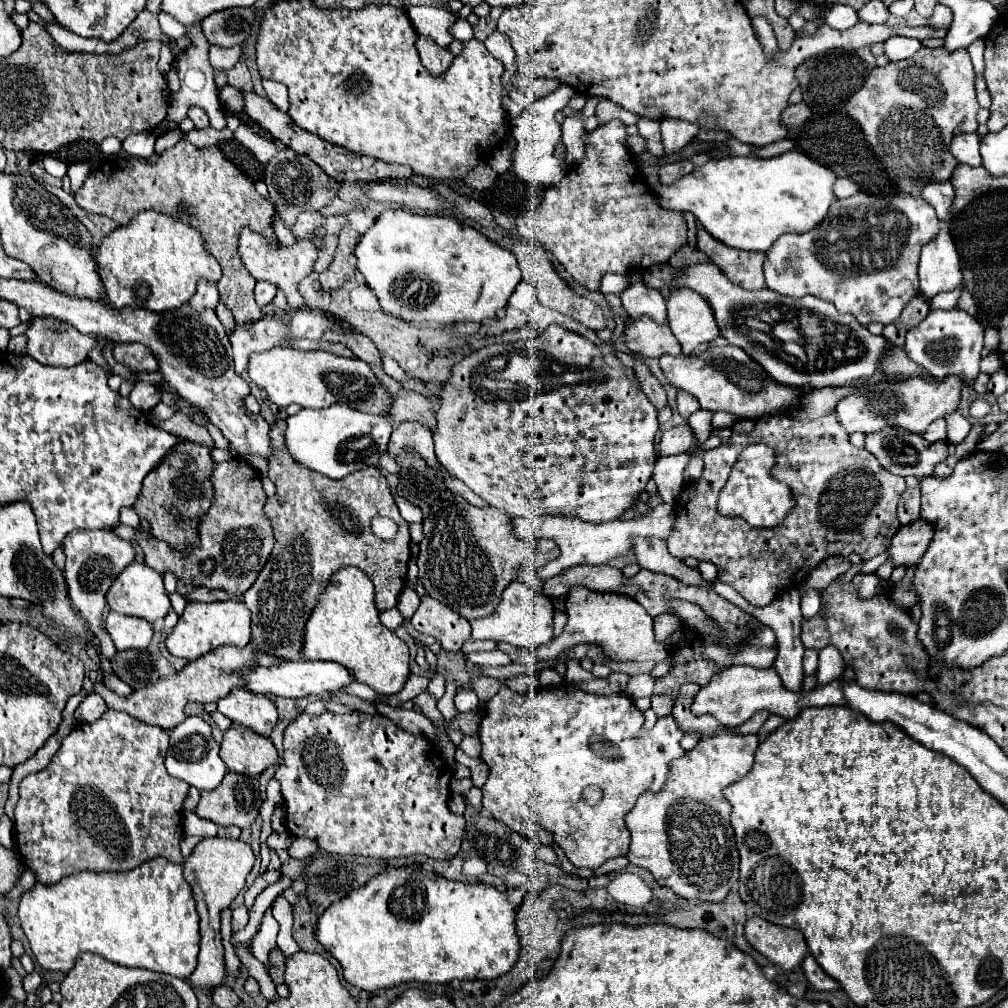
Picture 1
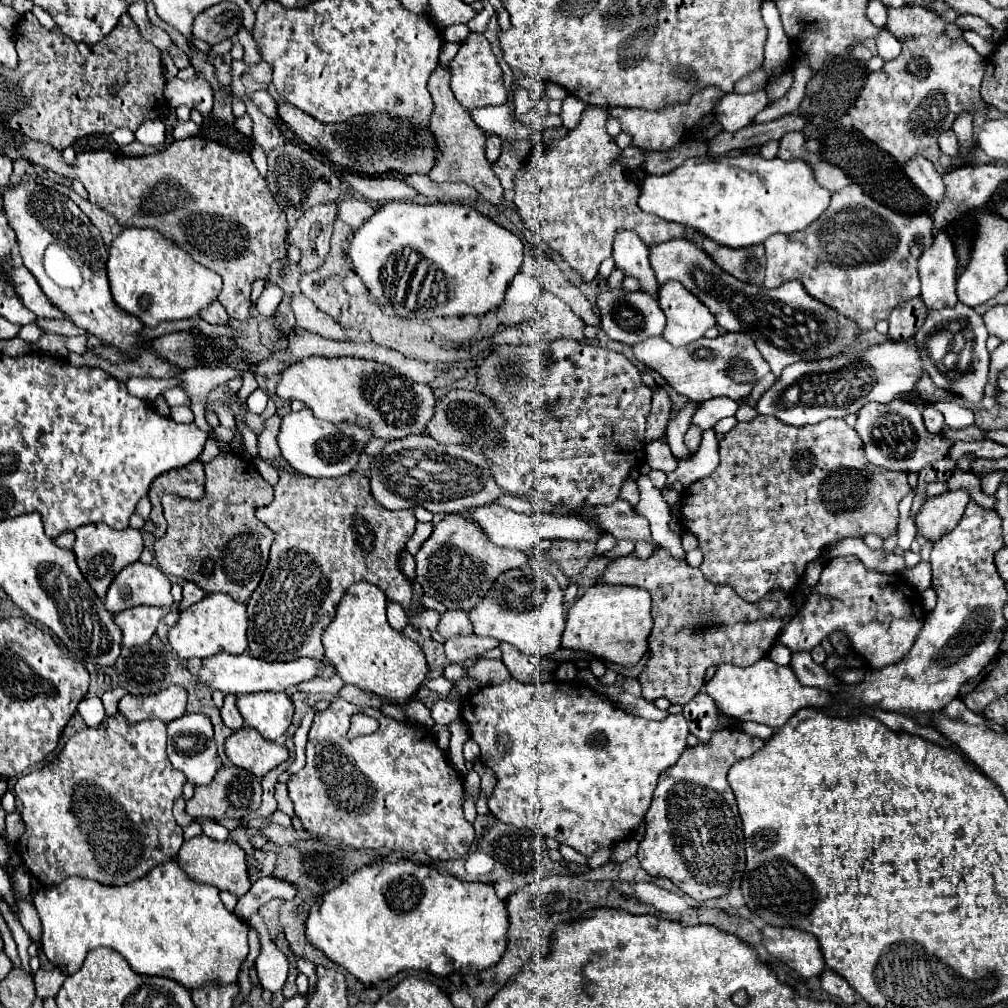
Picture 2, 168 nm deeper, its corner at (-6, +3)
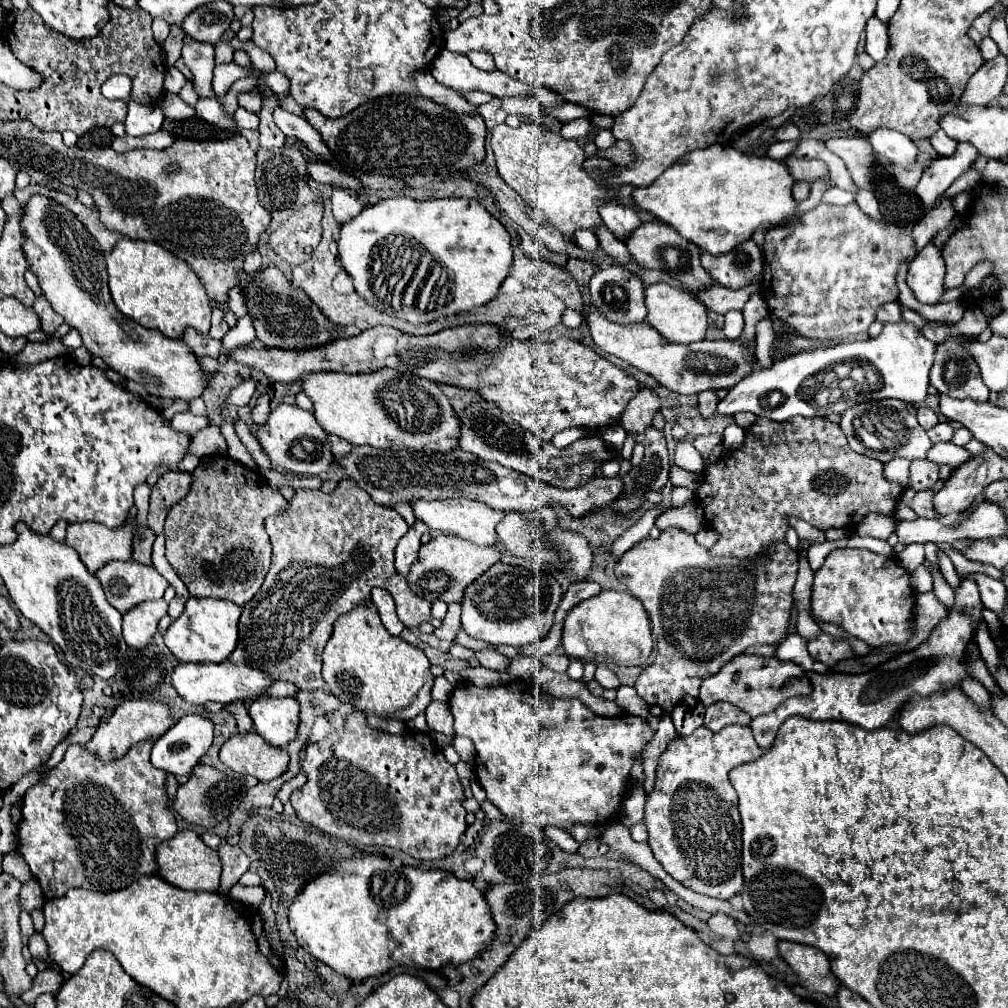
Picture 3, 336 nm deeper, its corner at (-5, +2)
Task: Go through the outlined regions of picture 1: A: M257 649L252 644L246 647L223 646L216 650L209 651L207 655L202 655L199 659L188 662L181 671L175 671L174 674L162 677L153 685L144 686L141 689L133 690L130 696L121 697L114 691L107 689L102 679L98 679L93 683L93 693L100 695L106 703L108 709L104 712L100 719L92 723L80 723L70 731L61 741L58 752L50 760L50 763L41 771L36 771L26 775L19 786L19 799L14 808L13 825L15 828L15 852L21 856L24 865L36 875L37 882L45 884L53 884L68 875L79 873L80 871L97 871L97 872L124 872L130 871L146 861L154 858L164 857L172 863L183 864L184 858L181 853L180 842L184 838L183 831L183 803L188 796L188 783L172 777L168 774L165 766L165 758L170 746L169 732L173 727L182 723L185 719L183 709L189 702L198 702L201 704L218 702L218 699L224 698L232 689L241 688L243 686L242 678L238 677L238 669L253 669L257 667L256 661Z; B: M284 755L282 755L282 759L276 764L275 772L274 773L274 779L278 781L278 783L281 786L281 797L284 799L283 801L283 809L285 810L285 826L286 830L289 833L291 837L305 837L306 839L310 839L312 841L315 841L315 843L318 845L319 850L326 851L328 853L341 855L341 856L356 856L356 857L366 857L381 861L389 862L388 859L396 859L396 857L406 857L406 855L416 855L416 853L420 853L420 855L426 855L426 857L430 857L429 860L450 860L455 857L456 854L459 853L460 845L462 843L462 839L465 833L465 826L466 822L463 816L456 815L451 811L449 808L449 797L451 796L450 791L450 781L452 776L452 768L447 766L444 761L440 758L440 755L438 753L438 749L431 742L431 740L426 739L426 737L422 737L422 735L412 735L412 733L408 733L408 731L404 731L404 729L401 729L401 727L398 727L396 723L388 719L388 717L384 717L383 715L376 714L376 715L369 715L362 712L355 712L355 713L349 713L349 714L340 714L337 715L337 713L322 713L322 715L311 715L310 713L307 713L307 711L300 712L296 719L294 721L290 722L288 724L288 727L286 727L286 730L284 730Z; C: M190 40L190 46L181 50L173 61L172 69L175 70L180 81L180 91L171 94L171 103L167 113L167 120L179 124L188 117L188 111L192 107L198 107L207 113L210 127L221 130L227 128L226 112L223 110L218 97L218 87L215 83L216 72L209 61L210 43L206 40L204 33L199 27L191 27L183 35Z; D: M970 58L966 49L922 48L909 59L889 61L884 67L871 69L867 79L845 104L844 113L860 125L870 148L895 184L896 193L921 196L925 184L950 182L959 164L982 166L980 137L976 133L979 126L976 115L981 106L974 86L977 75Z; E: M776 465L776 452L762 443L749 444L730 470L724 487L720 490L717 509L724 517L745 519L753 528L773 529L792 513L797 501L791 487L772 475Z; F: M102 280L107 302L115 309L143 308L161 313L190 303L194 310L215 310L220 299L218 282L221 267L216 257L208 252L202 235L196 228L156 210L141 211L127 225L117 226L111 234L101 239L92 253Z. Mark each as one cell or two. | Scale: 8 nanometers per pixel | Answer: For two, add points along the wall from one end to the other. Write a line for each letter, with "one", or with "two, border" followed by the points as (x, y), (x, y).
A: two, border (108, 709), (124, 710), (133, 717), (148, 724), (165, 728), (168, 732)
B: one
C: one
D: two, border (975, 132), (958, 133), (948, 145), (951, 155), (959, 163)
E: one
F: two, border (217, 283), (208, 278), (201, 277), (196, 282), (189, 302)

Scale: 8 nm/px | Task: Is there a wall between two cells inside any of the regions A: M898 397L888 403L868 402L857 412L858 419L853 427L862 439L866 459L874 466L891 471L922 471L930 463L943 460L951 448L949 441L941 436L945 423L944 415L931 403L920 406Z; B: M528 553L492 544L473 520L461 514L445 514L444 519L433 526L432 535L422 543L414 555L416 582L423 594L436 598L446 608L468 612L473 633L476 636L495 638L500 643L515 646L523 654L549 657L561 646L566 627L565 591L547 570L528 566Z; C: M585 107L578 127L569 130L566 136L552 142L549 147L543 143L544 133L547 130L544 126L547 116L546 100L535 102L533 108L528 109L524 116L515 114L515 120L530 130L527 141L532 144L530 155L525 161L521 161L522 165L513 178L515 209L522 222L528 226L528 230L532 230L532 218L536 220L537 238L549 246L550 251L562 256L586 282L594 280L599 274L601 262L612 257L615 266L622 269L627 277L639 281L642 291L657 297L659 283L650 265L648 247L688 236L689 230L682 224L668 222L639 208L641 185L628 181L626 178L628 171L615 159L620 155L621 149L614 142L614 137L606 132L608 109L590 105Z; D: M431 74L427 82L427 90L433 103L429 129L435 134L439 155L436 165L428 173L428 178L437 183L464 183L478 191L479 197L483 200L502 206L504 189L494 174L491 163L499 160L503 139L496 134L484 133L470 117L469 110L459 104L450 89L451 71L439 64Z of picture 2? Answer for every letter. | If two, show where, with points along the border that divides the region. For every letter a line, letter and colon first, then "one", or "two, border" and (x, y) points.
A: two, border (922, 406), (920, 409), (921, 418), (925, 428), (933, 433), (940, 433)
B: two, border (524, 567), (511, 567), (504, 571), (491, 584), (482, 598), (467, 611)
C: two, border (647, 247), (635, 231), (623, 228), (616, 233), (612, 240), (612, 256)
D: two, border (485, 133), (484, 154), (490, 163)

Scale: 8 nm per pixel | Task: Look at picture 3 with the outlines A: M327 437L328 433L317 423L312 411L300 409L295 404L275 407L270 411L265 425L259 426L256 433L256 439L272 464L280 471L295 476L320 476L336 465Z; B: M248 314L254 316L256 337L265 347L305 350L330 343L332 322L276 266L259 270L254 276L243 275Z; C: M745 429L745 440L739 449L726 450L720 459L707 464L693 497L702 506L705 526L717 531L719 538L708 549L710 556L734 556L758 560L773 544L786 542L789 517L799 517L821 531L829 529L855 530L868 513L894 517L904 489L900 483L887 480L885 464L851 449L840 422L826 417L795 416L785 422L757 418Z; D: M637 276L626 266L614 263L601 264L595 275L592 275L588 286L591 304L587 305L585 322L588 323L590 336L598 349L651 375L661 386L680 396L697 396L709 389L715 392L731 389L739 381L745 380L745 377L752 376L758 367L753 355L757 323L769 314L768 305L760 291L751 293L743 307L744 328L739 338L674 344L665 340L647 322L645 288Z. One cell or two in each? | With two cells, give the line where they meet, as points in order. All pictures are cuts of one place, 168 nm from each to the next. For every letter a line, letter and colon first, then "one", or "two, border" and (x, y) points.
A: one
B: one
C: one
D: two, border (590, 305), (613, 323), (634, 324), (646, 322)

